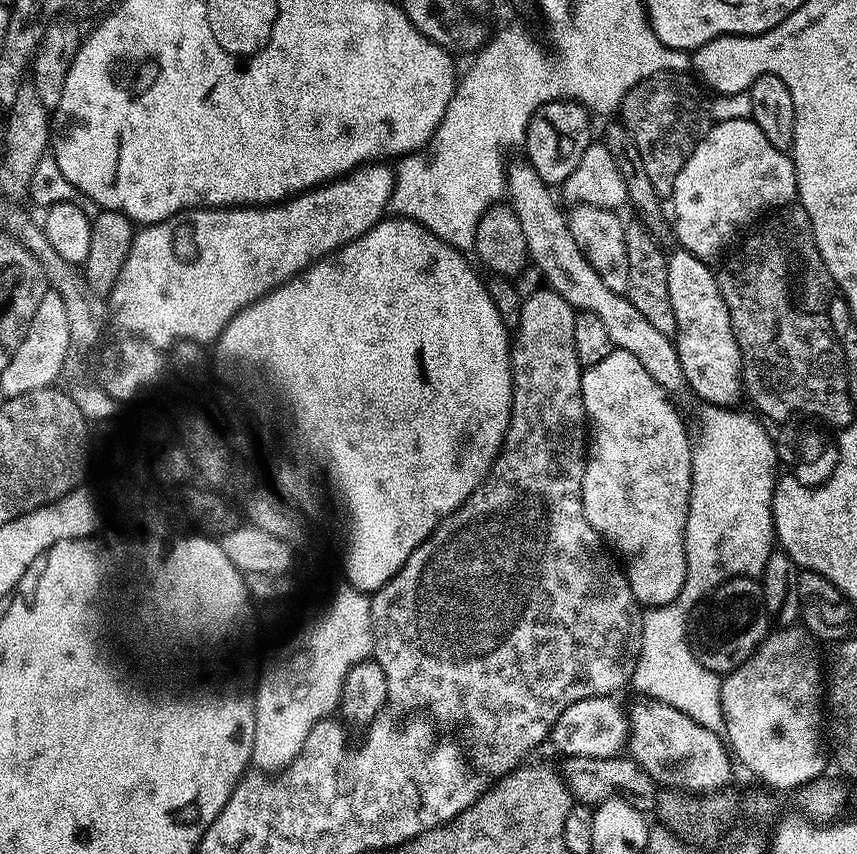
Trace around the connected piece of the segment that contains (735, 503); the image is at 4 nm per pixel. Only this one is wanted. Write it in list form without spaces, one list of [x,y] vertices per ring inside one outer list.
[[[701,403],[700,410],[697,412],[696,432],[694,428],[694,443],[692,446],[692,485],[690,486],[690,506],[688,507],[688,517],[686,518],[686,530],[684,531],[684,549],[686,550],[686,582],[682,586],[682,590],[678,594],[678,598],[674,598],[674,602],[670,602],[661,608],[650,608],[643,613],[644,621],[642,622],[642,650],[638,658],[638,666],[632,675],[631,687],[637,688],[640,691],[641,697],[650,700],[661,700],[670,706],[674,706],[678,710],[682,710],[682,714],[686,714],[690,718],[694,718],[694,722],[698,722],[702,726],[706,726],[706,730],[710,730],[714,734],[718,734],[721,738],[726,737],[726,722],[722,714],[722,698],[720,697],[720,682],[721,677],[717,673],[712,672],[706,666],[702,666],[702,662],[698,662],[698,658],[692,653],[692,647],[688,645],[688,622],[693,610],[701,600],[705,599],[712,591],[719,588],[721,584],[732,580],[736,576],[750,576],[753,578],[759,577],[766,566],[766,558],[770,558],[770,554],[774,551],[774,541],[776,540],[776,528],[772,525],[772,492],[776,488],[778,479],[778,461],[776,459],[776,441],[773,433],[768,433],[769,425],[763,419],[757,418],[751,411],[736,412],[735,407],[719,408],[716,404]]]

